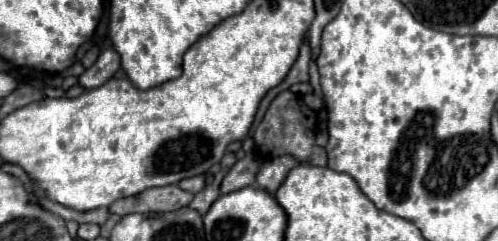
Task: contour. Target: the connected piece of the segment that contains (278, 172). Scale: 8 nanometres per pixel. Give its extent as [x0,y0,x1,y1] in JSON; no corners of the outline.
[257,155,299,195]

